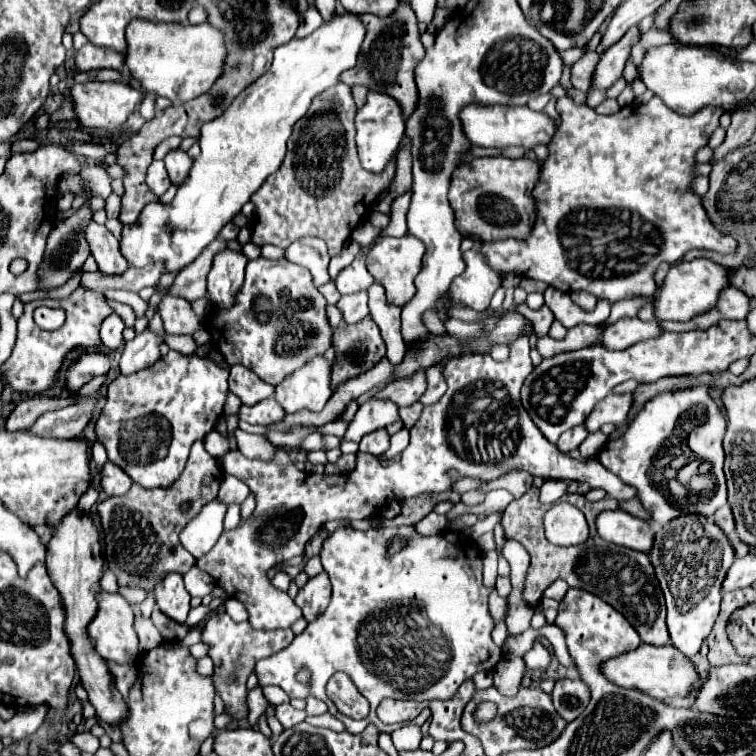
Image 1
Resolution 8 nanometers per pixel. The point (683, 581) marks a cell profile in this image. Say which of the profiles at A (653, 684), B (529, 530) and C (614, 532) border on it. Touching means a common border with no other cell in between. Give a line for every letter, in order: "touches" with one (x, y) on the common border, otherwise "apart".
A: touches (679, 651)
B: touches (663, 596)
C: touches (654, 541)

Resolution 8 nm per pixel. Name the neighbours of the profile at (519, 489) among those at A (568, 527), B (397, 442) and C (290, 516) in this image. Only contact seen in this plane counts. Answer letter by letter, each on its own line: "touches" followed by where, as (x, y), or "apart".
A: apart
B: apart
C: touches (513, 470)

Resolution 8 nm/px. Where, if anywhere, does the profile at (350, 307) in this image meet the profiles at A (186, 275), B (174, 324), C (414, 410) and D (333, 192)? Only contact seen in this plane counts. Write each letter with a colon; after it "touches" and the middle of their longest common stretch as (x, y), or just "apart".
A: apart
B: apart
C: apart
D: apart

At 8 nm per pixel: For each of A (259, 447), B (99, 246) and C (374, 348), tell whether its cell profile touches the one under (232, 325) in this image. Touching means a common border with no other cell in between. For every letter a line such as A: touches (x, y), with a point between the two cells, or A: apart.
A: apart
B: apart
C: touches (332, 337)

